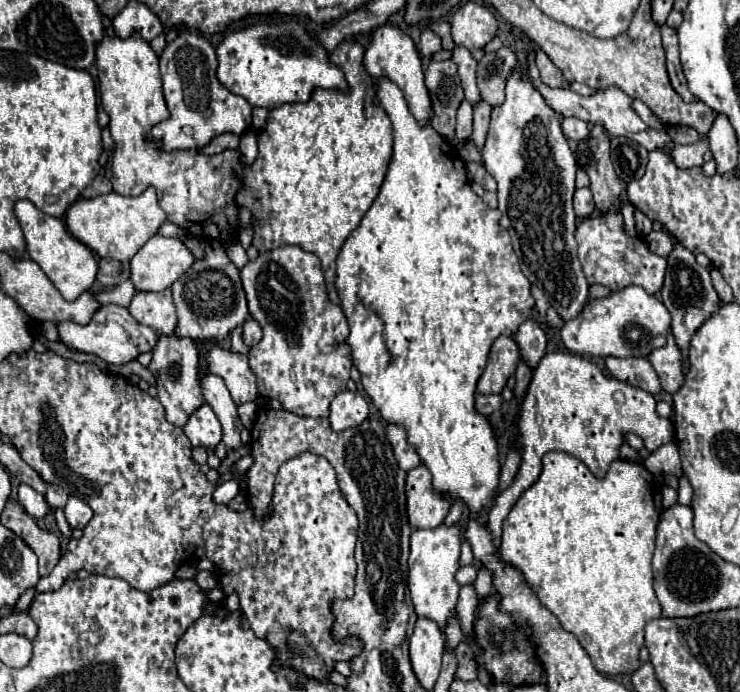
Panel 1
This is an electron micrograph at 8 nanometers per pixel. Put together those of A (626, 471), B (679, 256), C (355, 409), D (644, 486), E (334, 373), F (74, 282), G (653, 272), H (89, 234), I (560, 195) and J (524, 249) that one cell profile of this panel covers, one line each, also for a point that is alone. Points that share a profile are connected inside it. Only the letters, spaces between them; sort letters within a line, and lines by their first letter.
A D
B
C
E
F
G
H
I J

